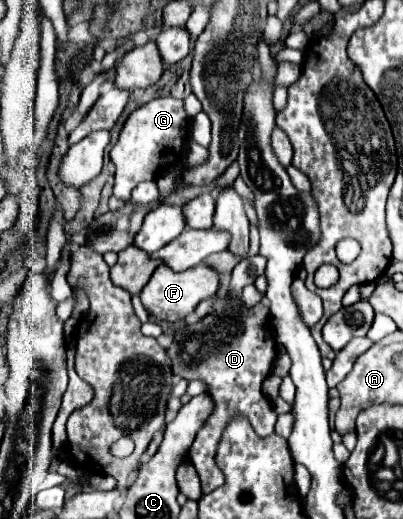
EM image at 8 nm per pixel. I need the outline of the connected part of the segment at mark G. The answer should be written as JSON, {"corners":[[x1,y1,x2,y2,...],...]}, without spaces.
{"corners":[[156,98,134,110,120,130,118,142,110,150,110,158,116,166,114,196,128,202,130,192,138,182,154,180,158,170,170,166,182,158,182,150,188,134,188,118,182,100,176,98]]}

